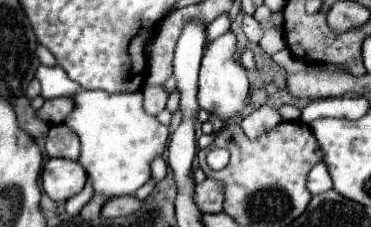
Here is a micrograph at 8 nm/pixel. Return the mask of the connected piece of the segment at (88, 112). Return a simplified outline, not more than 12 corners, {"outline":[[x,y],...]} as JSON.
{"outline":[[39,66],[45,100],[71,96],[93,194],[131,196],[169,128],[143,94],[83,90]]}

